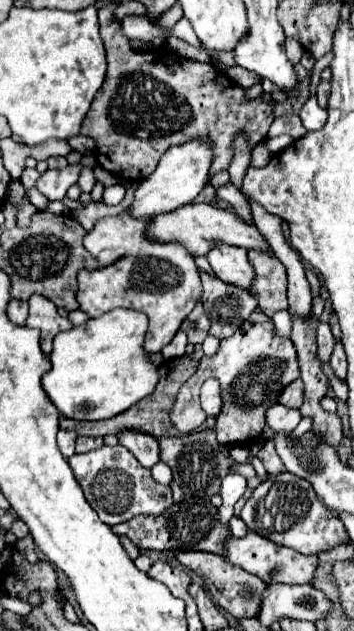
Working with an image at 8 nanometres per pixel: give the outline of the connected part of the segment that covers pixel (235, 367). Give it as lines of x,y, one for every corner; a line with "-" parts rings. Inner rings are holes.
255,311
233,337
221,341
213,357
201,357
197,373
179,389
177,401
169,413
169,419
177,431
193,433
206,420
207,415
200,406
199,393
203,381
209,377
217,377
221,381
225,403
215,427
217,439
221,445
247,445
263,433
265,411
277,403
281,387
299,377
297,351
291,339
279,337
275,333
275,325
265,313
-
193,405
196,405
196,413
193,413

